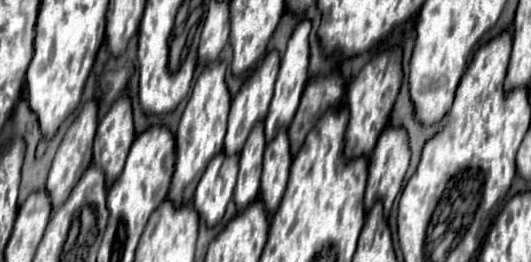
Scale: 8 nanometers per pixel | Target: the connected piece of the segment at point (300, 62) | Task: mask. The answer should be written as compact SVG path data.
M302 20L290 40L288 40L288 46L286 46L286 52L280 60L280 72L278 72L278 80L276 80L276 86L274 86L274 96L272 96L272 102L270 102L270 110L268 110L268 116L264 120L264 126L266 126L266 140L270 142L274 136L276 136L276 130L278 128L288 128L288 124L292 122L294 118L294 112L298 108L298 102L300 102L300 94L306 86L306 78L308 78L308 34L310 34L310 20Z

